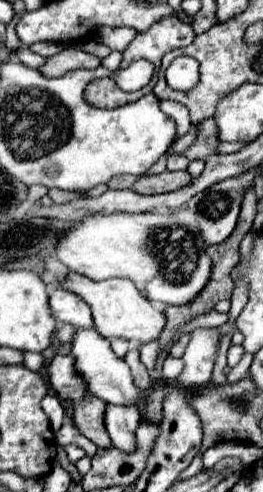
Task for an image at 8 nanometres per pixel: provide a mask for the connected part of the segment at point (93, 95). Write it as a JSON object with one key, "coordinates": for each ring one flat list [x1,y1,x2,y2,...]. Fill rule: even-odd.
{"coordinates":[[157,74,151,78,151,82,141,88,139,92,123,92,115,80,111,76,107,78,99,78,99,80,93,80,87,90,85,90,85,98,89,104,93,106,99,106,99,108,117,108,117,106,123,106,123,104,129,104,129,102,135,102,139,100,141,96,153,92,153,86,157,82]]}

